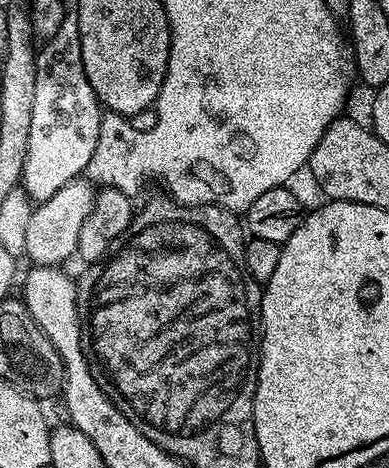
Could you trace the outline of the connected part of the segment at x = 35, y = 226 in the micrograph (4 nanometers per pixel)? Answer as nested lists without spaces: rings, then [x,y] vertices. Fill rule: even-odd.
[[[85,176],[75,177],[73,181],[64,183],[64,187],[60,187],[60,191],[56,191],[56,195],[52,195],[52,199],[35,204],[30,211],[28,219],[28,227],[24,234],[24,243],[26,244],[25,256],[31,257],[34,265],[57,265],[61,266],[62,261],[72,258],[78,252],[78,240],[80,239],[80,227],[84,227],[84,219],[88,219],[88,215],[94,206],[94,198],[96,189],[93,184]]]

